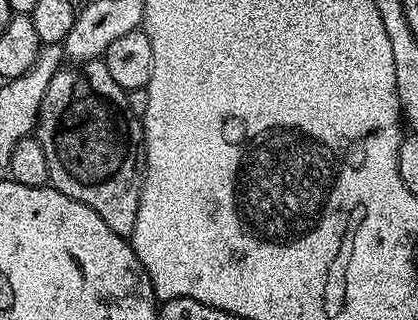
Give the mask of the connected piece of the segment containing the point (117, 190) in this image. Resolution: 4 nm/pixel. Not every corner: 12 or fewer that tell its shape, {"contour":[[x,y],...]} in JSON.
{"contour":[[103,60],[51,76],[54,190],[132,235],[145,131]]}

